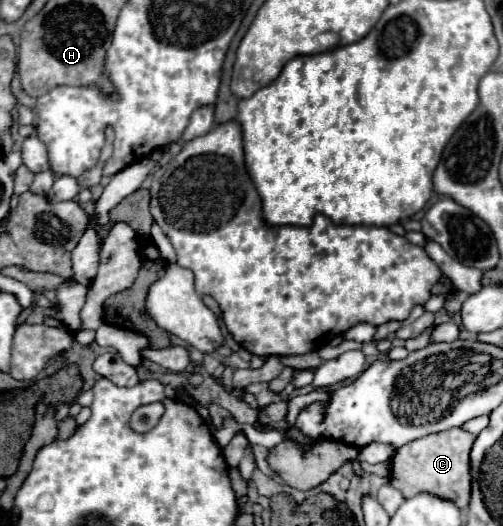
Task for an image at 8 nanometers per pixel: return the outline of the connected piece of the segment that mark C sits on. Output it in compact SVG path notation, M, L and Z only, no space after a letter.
M447 429L421 439L415 439L395 451L391 459L391 485L405 497L429 493L441 499L451 499L459 509L465 509L471 495L471 477L467 467L467 455L471 451L475 435L463 429Z

